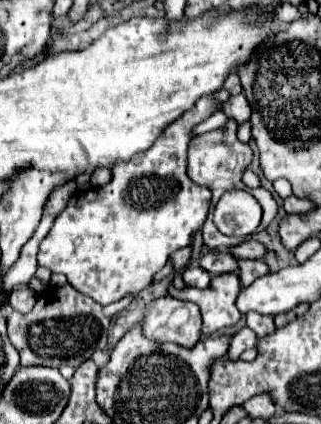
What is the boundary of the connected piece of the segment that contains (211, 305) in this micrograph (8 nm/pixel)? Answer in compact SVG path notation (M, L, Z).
M222 273L212 277L206 289L168 287L168 293L176 299L186 299L198 303L202 311L202 333L212 335L224 327L232 327L242 317L236 307L236 297L240 293L240 279L236 273Z

